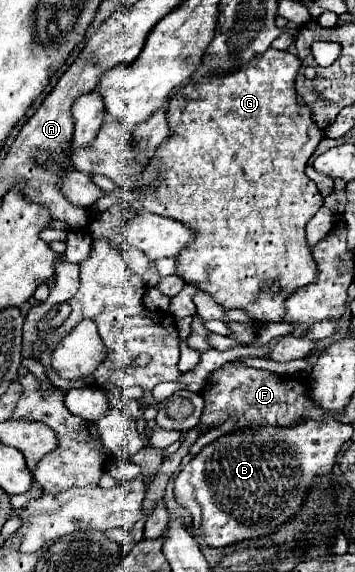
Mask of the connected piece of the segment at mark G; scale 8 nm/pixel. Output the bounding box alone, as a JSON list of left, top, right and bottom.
[118,50,324,344]

